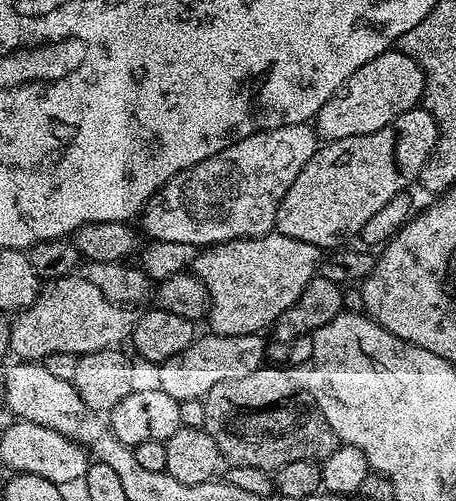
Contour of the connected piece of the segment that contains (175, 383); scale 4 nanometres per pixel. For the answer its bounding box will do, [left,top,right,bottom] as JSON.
[160,333,266,402]

